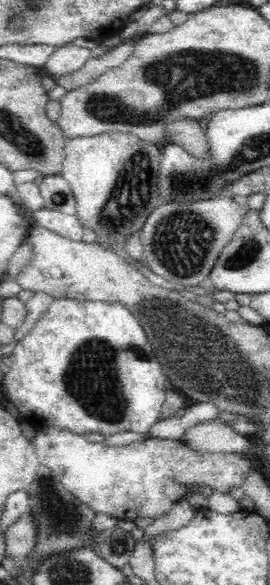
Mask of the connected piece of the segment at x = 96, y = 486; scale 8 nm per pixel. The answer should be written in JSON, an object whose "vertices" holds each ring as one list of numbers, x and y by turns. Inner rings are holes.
{"vertices":[[38,426,32,441,40,464,50,468,70,492,80,496,81,500,89,502,91,507,97,509,97,513,106,513,117,519,133,519,135,521,136,518,148,516,156,518,165,513,172,502,184,498,189,490,197,487,197,482,205,483,213,490,218,489,223,493,228,493,227,488,230,485,241,484,243,470,253,467,253,464,245,457,237,454,197,455,176,439,160,439,149,436,143,441,130,445,110,446,100,442,89,442,83,435,67,428]]}

